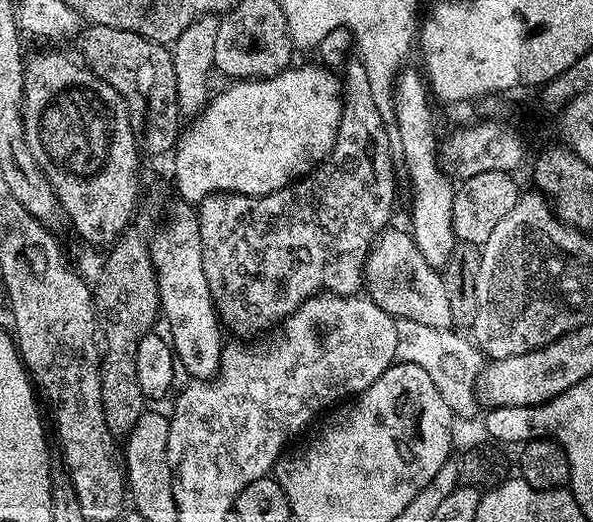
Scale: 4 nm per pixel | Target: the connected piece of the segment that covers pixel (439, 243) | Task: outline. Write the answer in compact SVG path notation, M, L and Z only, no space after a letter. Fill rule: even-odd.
M404 67L396 77L395 83L395 117L394 128L398 129L401 135L401 147L398 152L401 157L401 165L407 168L407 177L411 180L411 226L409 232L413 240L417 243L417 251L425 255L425 263L429 263L434 269L442 270L451 257L451 253L456 247L455 232L453 231L453 199L455 198L456 186L452 178L443 172L443 167L439 163L437 152L437 137L435 141L435 117L431 114L431 104L429 98L429 87L424 76L418 68L410 69Z

